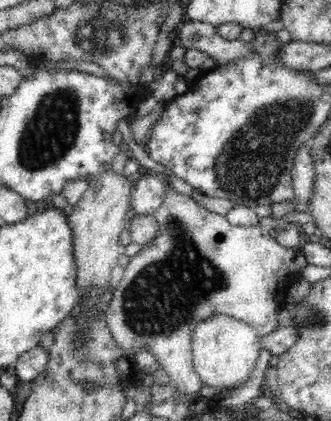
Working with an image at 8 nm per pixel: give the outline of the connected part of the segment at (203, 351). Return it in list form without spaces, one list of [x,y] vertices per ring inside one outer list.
[[[215,313],[200,318],[192,327],[192,365],[200,380],[207,387],[235,389],[245,383],[255,367],[261,353],[261,339],[254,329],[244,321],[237,321],[227,314]]]

